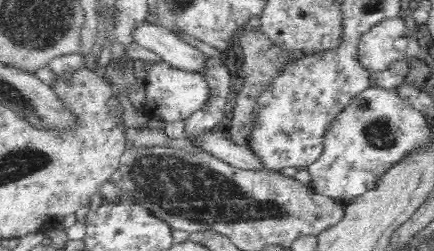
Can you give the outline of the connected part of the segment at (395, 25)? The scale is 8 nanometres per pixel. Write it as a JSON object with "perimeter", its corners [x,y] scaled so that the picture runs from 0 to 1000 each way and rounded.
{"perimeter":[[[926,64],[882,80],[843,124],[823,207],[834,275],[850,295],[887,283],[906,247],[938,227],[933,203],[910,195],[910,163],[933,139],[942,127]]]}

